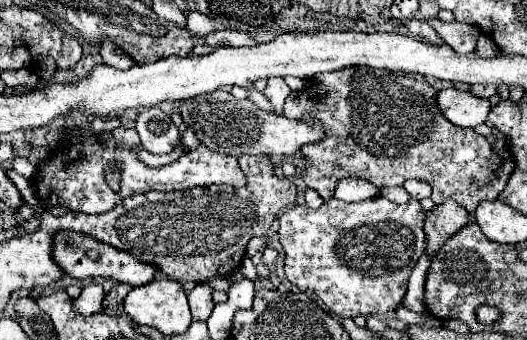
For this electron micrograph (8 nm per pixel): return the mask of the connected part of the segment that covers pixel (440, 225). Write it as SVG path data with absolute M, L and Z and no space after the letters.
M446 200L440 206L434 206L432 212L426 212L426 220L424 220L424 232L428 238L428 256L434 258L436 252L440 250L442 242L450 238L450 234L458 232L462 226L470 224L472 216L458 206L452 200Z

